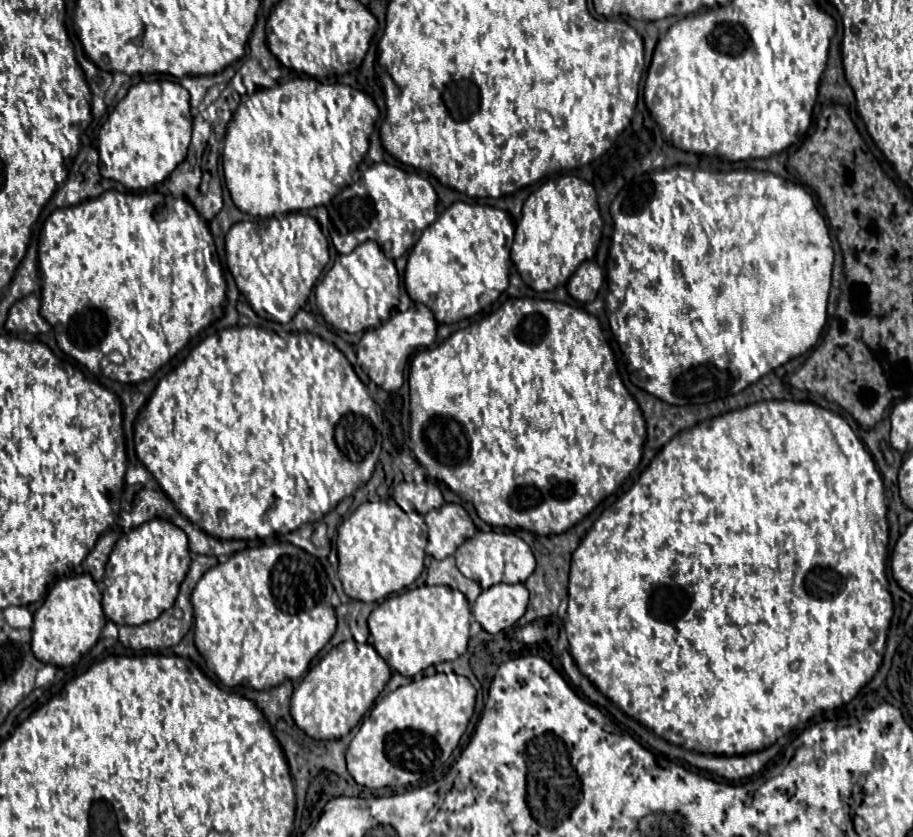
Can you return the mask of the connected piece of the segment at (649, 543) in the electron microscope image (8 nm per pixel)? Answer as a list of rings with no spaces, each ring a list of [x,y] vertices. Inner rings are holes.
[[[769,400],[757,402],[753,406],[725,412],[717,418],[705,420],[667,442],[651,460],[647,470],[641,474],[639,482],[623,494],[613,506],[609,506],[593,528],[587,532],[579,548],[571,558],[569,574],[569,608],[567,608],[567,638],[569,652],[561,654],[561,664],[569,680],[597,706],[609,706],[609,700],[619,704],[627,714],[615,712],[613,716],[627,726],[641,744],[663,752],[671,760],[687,762],[699,770],[713,772],[725,780],[741,780],[757,774],[765,764],[779,752],[775,744],[781,736],[789,734],[799,724],[805,724],[817,712],[835,710],[851,702],[857,692],[871,682],[882,662],[887,634],[893,616],[893,600],[889,592],[886,576],[887,545],[889,527],[887,523],[885,486],[877,466],[851,430],[851,426],[839,414],[833,414],[811,402],[791,402],[791,400]]]

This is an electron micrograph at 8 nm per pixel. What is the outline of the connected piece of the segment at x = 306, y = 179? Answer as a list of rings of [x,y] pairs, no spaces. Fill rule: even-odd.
[[[297,78],[275,88],[257,88],[251,96],[245,94],[227,124],[221,156],[225,184],[233,204],[241,212],[257,218],[327,204],[335,194],[353,183],[352,174],[368,152],[369,137],[377,116],[379,108],[367,94],[345,84],[325,86],[315,78]]]

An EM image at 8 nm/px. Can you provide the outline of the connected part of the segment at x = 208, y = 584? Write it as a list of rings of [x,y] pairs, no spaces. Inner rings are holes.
[[[275,542],[273,544],[262,544],[255,548],[246,548],[233,554],[227,562],[221,562],[215,568],[207,570],[205,576],[193,588],[191,602],[193,602],[193,610],[195,610],[195,646],[197,646],[199,654],[205,658],[207,668],[229,688],[239,686],[239,680],[247,680],[255,690],[269,690],[273,686],[283,684],[285,680],[297,680],[307,672],[309,662],[331,640],[331,636],[335,632],[335,610],[333,610],[333,604],[331,604],[331,596],[333,596],[333,586],[331,586],[323,566],[321,566],[321,562],[315,556],[307,554],[305,550],[293,546],[291,542]]]

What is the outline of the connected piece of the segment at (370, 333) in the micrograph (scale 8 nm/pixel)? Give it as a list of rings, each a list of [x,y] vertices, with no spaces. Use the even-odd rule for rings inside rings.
[[[413,304],[409,310],[389,318],[385,324],[371,328],[363,334],[357,344],[357,362],[367,372],[367,376],[387,392],[399,390],[403,386],[403,370],[409,358],[419,350],[427,348],[435,342],[437,322],[433,312],[425,308],[425,304]]]

